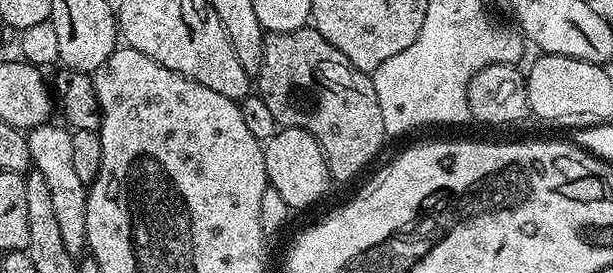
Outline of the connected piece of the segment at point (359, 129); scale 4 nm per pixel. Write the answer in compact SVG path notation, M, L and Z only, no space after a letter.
M305 25L293 32L267 32L264 33L263 39L265 40L265 56L261 60L261 72L257 76L257 93L265 100L269 112L273 112L273 120L280 127L301 128L305 132L309 132L313 136L313 140L317 140L321 152L325 156L328 175L334 181L336 178L339 182L347 182L350 178L357 177L378 156L383 141L388 141L389 138L385 128L385 120L381 120L381 104L377 104L377 88L373 88L371 74L366 70L358 70L356 66L349 64L349 60L345 60L345 56L341 56L341 52L337 52L337 48L333 48L333 44L329 44L329 40L325 40L325 36L318 34L310 25Z

